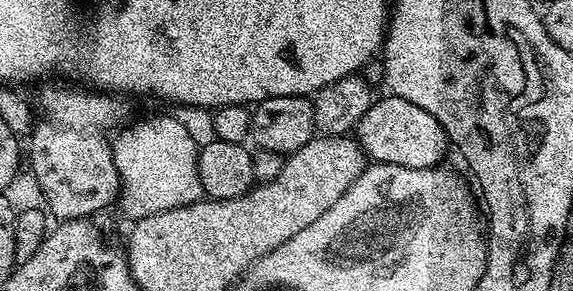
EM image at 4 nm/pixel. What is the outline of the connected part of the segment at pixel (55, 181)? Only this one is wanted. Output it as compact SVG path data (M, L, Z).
M75 86L41 89L35 106L44 124L33 126L26 143L27 166L28 163L32 166L32 175L48 202L47 210L60 221L88 219L95 211L111 203L113 206L120 194L120 178L112 160L108 131L115 132L125 122L127 102L112 93Z

